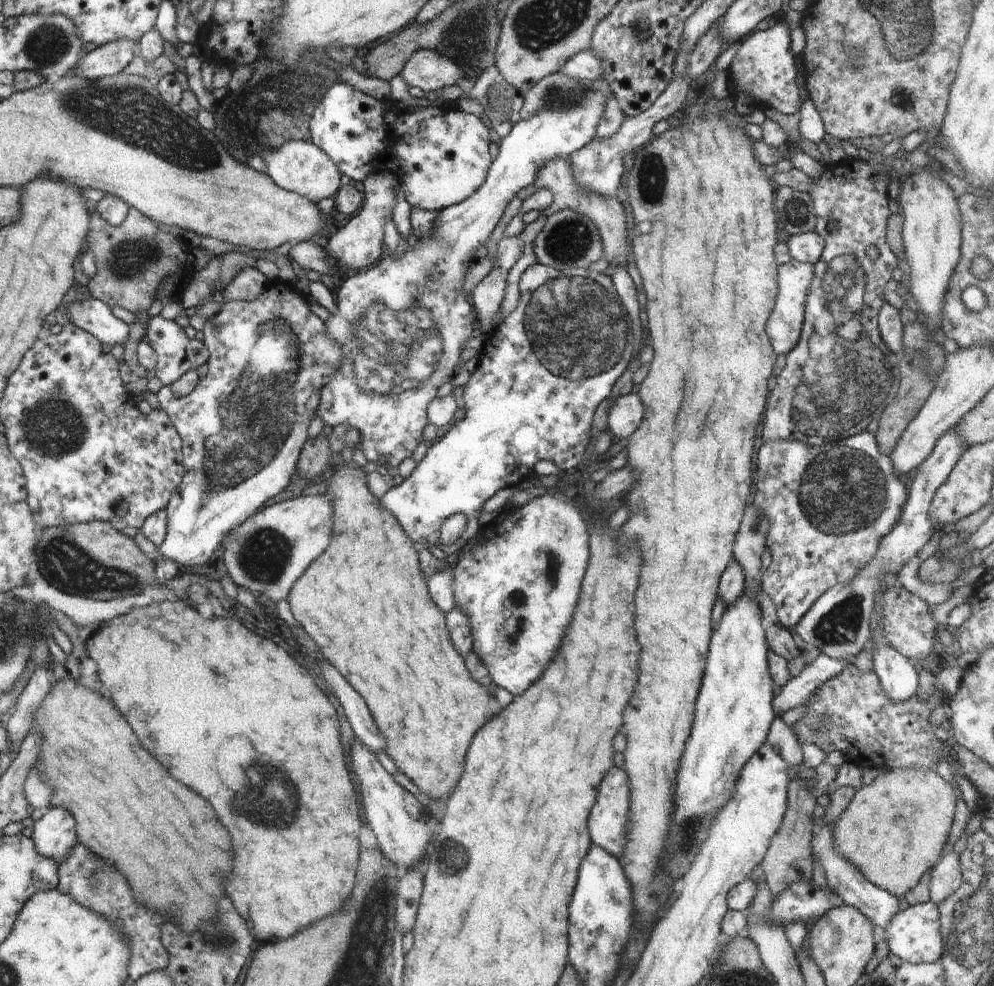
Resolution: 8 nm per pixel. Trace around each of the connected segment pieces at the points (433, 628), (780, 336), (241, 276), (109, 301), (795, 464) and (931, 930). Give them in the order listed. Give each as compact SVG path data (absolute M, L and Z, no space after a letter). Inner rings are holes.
M343 466L336 471L328 481L325 495L332 498L334 508L334 524L332 538L326 551L304 572L300 579L297 580L294 587L289 592L288 602L291 613L298 621L298 624L306 631L306 634L316 643L323 658L330 663L354 688L358 688L358 694L370 704L370 712L373 715L374 722L382 730L387 740L387 752L394 760L398 770L401 770L422 792L426 794L425 800L436 799L446 802L454 786L462 776L464 768L464 756L468 752L468 746L472 742L472 736L476 734L478 728L482 728L490 718L490 712L496 714L496 710L490 708L490 701L494 699L494 687L484 687L478 683L469 674L465 660L461 654L456 652L457 648L450 642L449 630L443 613L430 596L427 585L427 578L423 572L420 572L418 566L418 557L414 544L408 533L401 527L397 517L392 516L382 505L377 496L374 496L368 486L366 486L366 474L364 469L350 468Z
M791 258L790 262L778 266L777 299L770 318L768 318L768 324L766 324L766 334L776 354L789 353L798 344L805 319L805 302L814 277L815 266L812 263L800 262Z
M246 265L222 290L226 300L222 304L232 301L251 301L266 288L269 280L255 266Z
M89 201L88 208L90 231L86 244L88 250L92 250L96 263L96 274L85 284L89 296L105 302L110 308L121 306L134 315L140 311L147 311L154 299L160 295L160 288L164 286L165 280L181 274L180 268L188 265L186 258L190 254L191 247L183 237L176 237L158 228L155 221L150 220L150 217L141 213L137 208L130 207L126 220L119 227L114 227L105 221L96 210L95 203Z
M862 431L851 437L818 446L812 446L802 441L776 441L772 444L766 443L760 448L758 464L756 464L756 495L752 504L767 516L769 522L765 541L768 548L770 548L772 563L763 572L762 586L764 592L770 596L776 607L778 624L787 629L794 629L804 614L810 610L812 604L829 588L840 583L848 585L859 570L869 565L869 562L876 556L881 540L888 536L888 533L898 522L900 513L903 511L903 506L908 498L906 491L904 483L898 479L898 474L895 474L895 466L891 458L880 452L875 434L868 431Z
M932 900L910 905L903 912L898 911L887 924L884 936L889 952L913 965L931 964L939 962L942 958L944 943L942 942L939 908Z

